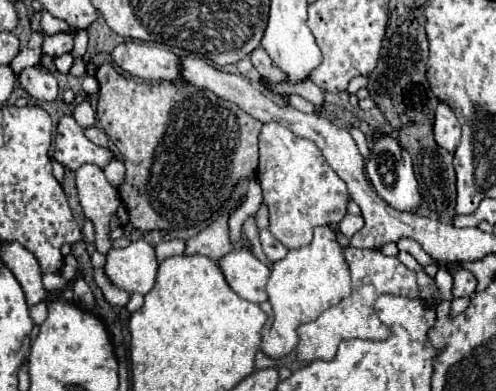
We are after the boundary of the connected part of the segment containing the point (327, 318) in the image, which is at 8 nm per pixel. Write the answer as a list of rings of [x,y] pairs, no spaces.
[[[348,246],[344,250],[344,258],[352,272],[352,296],[342,300],[338,306],[324,310],[314,322],[302,324],[298,328],[298,346],[296,358],[300,362],[314,362],[314,360],[332,360],[336,356],[338,344],[350,338],[362,340],[386,340],[390,330],[378,320],[372,306],[380,294],[400,294],[400,296],[418,296],[416,286],[416,272],[408,270],[396,256],[386,256],[380,250],[364,250]]]

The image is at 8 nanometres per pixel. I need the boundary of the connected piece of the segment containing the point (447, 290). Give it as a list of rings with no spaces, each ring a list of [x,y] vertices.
[[[438,269],[435,276],[435,282],[442,300],[453,300],[452,287],[453,287],[453,277],[446,270]]]

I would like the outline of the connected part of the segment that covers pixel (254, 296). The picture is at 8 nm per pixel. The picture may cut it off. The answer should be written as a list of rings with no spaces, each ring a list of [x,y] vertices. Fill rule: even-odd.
[[[238,248],[226,254],[222,260],[218,260],[226,282],[230,288],[244,300],[250,302],[266,302],[266,282],[270,276],[270,268],[260,262],[250,250]]]

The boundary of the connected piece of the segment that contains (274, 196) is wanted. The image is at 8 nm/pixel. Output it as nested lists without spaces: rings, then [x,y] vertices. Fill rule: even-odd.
[[[268,122],[260,132],[258,176],[264,192],[264,204],[270,208],[270,232],[286,248],[310,244],[312,230],[316,226],[336,226],[346,214],[346,184],[328,166],[320,148],[312,140],[296,136],[280,122]]]

